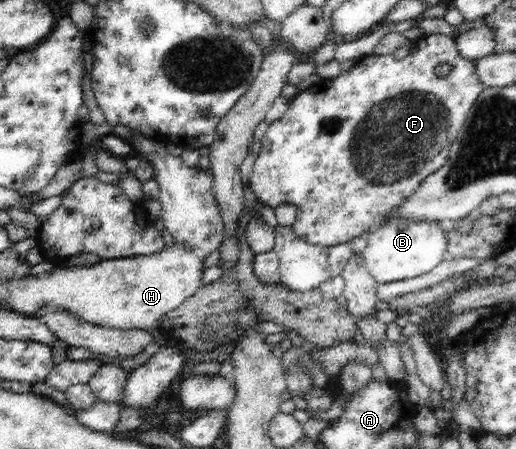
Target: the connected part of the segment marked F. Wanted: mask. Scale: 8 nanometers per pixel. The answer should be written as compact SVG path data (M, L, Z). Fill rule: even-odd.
M430 34L422 36L414 42L411 51L402 59L394 58L393 54L376 56L374 54L357 60L355 65L347 71L340 71L333 79L322 79L318 84L310 85L306 90L298 92L289 102L287 112L281 118L268 125L265 135L261 138L262 145L254 163L249 182L252 190L257 196L257 202L262 202L274 208L282 203L294 204L297 215L293 229L305 242L317 246L337 246L338 244L350 243L354 238L365 236L370 228L378 226L396 206L400 206L416 188L428 178L432 172L436 172L440 166L444 166L450 152L450 146L454 136L458 134L472 106L480 97L485 87L476 77L476 61L465 59L455 42L455 38L444 36L444 34ZM448 63L452 65L452 72L446 78L440 78L435 71L439 64Z

